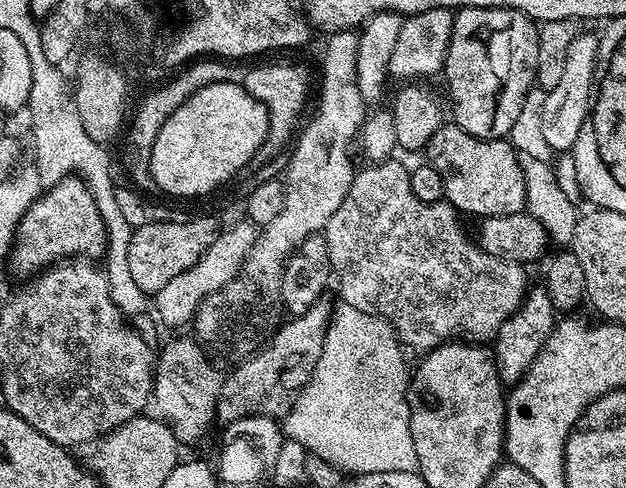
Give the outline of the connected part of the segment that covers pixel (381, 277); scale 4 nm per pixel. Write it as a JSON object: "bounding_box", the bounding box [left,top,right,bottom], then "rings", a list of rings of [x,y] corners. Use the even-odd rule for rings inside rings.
{"bounding_box":[322,159,530,355],"rings":[[[387,159],[375,163],[365,164],[365,169],[353,176],[350,183],[350,191],[346,191],[346,199],[342,199],[342,207],[334,211],[330,223],[322,230],[322,236],[326,247],[330,251],[330,263],[334,274],[334,285],[340,288],[339,300],[350,307],[358,307],[358,311],[366,311],[370,315],[380,317],[383,321],[392,324],[392,330],[400,339],[400,344],[405,350],[417,349],[417,354],[423,355],[428,350],[446,344],[447,341],[463,339],[473,343],[488,343],[495,338],[498,327],[523,303],[524,298],[530,288],[530,280],[524,274],[525,266],[515,261],[503,261],[501,257],[490,255],[481,249],[475,240],[472,241],[464,234],[464,229],[460,226],[461,214],[455,207],[449,205],[447,201],[441,199],[432,203],[426,203],[410,191],[410,169],[406,164],[396,161],[397,159]]]}

